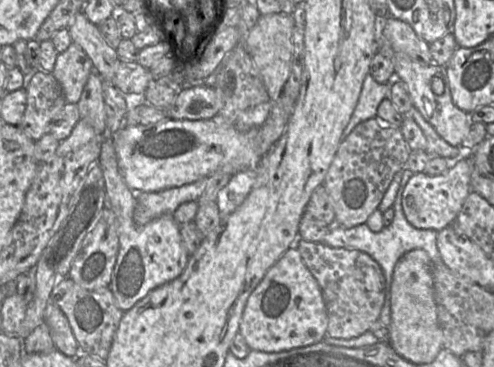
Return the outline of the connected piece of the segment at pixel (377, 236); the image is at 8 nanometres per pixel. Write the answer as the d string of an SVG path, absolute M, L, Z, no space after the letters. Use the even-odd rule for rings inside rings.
M403 169L402 180L396 194L392 208L394 209L394 217L388 226L384 227L380 232L373 232L366 223L345 228L340 225L330 225L328 233L323 239L323 243L333 248L345 248L349 250L358 250L367 253L381 267L385 277L385 300L380 312L379 319L384 326L388 328L391 322L391 283L394 268L398 260L408 251L413 249L423 249L427 252L432 263L443 262L437 247L437 231L432 229L419 229L412 226L406 219L402 207L402 194L410 177L414 174L409 169Z

